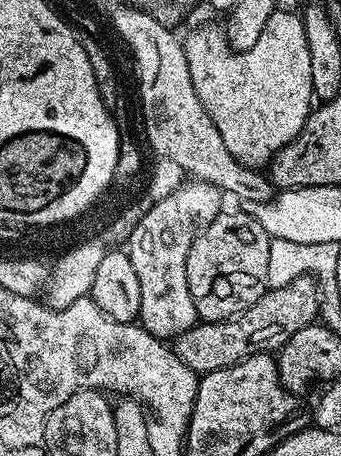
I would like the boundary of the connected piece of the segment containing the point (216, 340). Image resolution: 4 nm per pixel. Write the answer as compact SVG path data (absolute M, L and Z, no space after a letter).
M300 276L287 286L269 288L240 316L220 320L214 324L199 322L191 330L179 334L175 341L177 357L195 373L214 372L227 366L235 366L260 352L276 353L291 338L291 334L314 323L321 311L321 294L317 282L311 276Z

